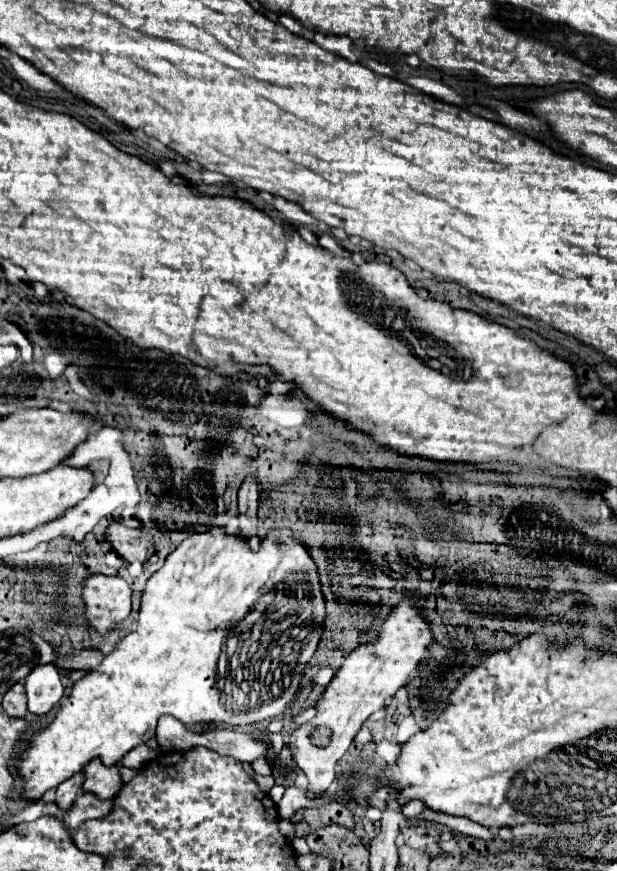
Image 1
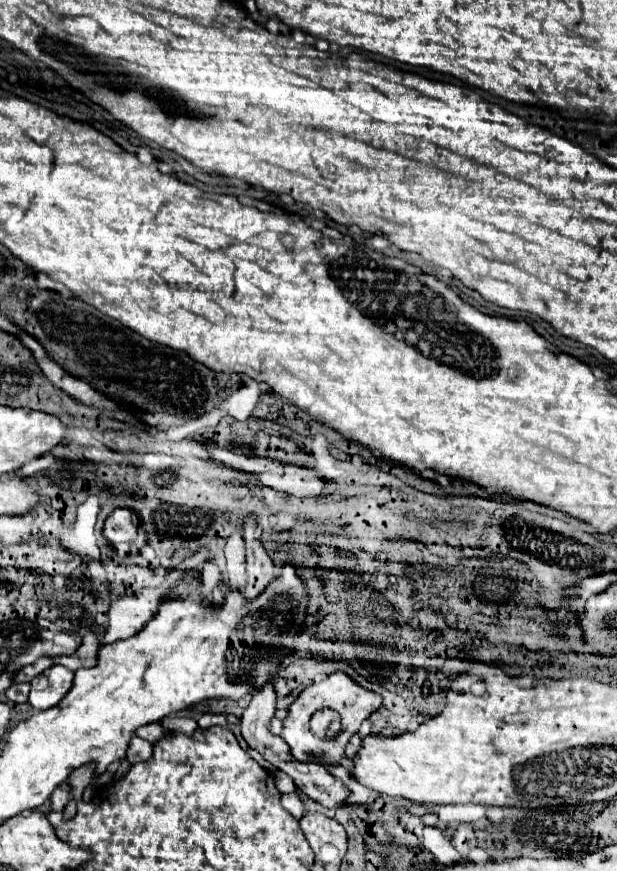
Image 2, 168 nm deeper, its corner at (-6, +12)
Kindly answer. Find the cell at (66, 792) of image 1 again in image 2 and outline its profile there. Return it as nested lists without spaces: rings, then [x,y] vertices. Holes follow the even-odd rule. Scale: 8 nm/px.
[[[64,781],[62,785],[56,787],[56,791],[52,793],[52,809],[54,811],[62,811],[66,807],[66,803],[72,799],[72,787],[68,781]]]

